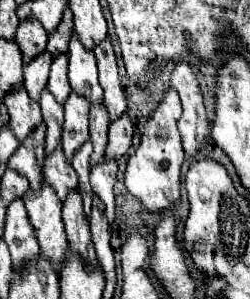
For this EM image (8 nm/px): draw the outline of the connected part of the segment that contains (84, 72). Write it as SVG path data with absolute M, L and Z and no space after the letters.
M73 35L69 43L69 83L73 91L83 91L89 101L103 99L103 89L97 81L95 55L83 47L77 35Z

